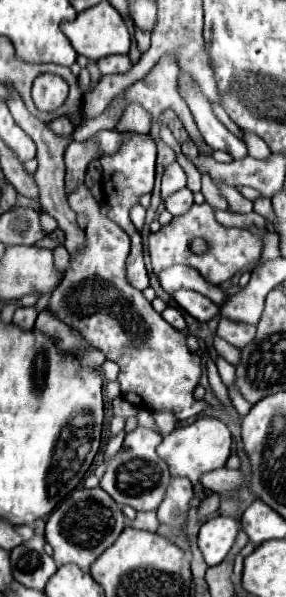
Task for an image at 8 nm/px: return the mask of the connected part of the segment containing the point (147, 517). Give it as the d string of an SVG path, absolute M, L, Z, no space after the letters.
M137 512L137 518L133 520L133 522L129 522L133 528L141 528L141 530L149 530L149 532L155 532L157 528L153 528L153 524L155 524L155 518L157 516L153 516L155 512Z

